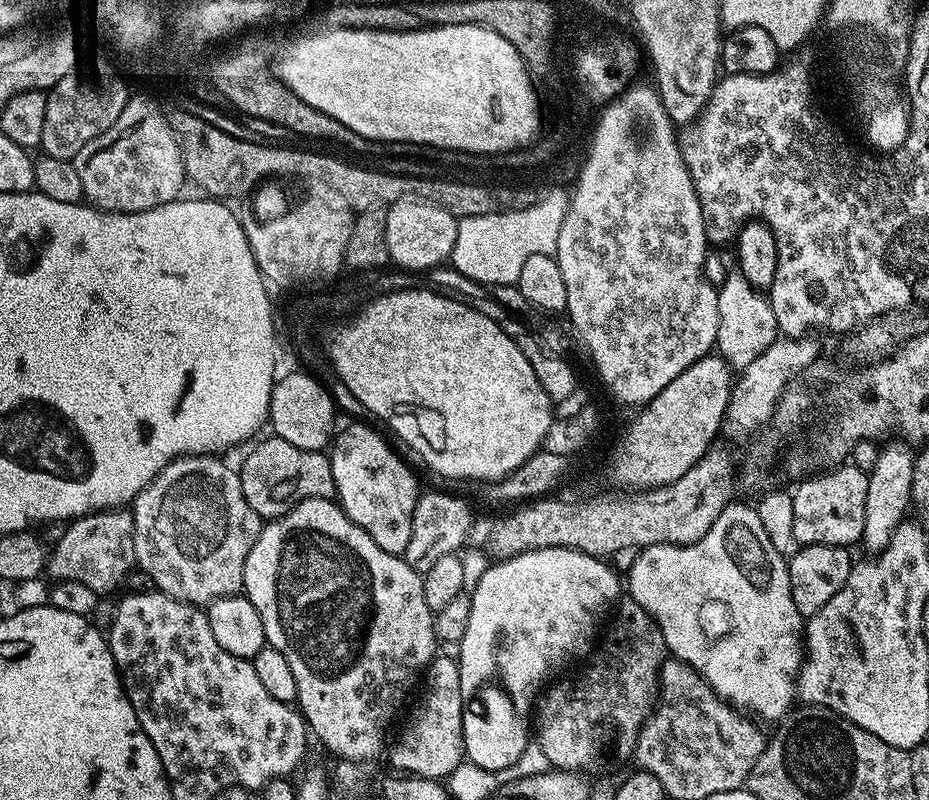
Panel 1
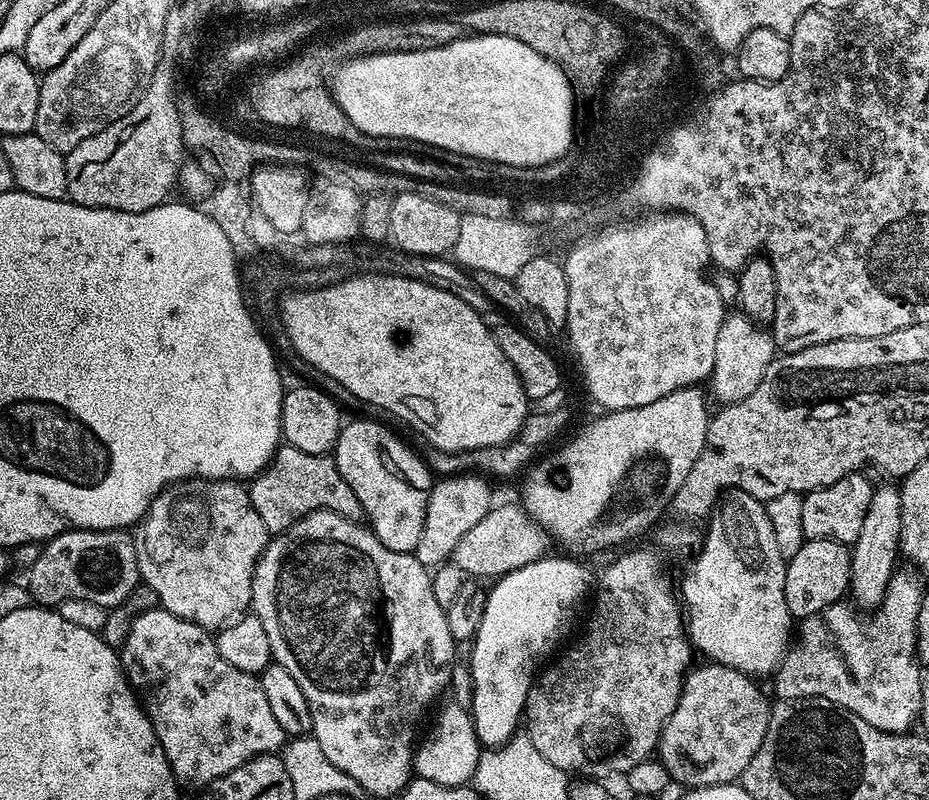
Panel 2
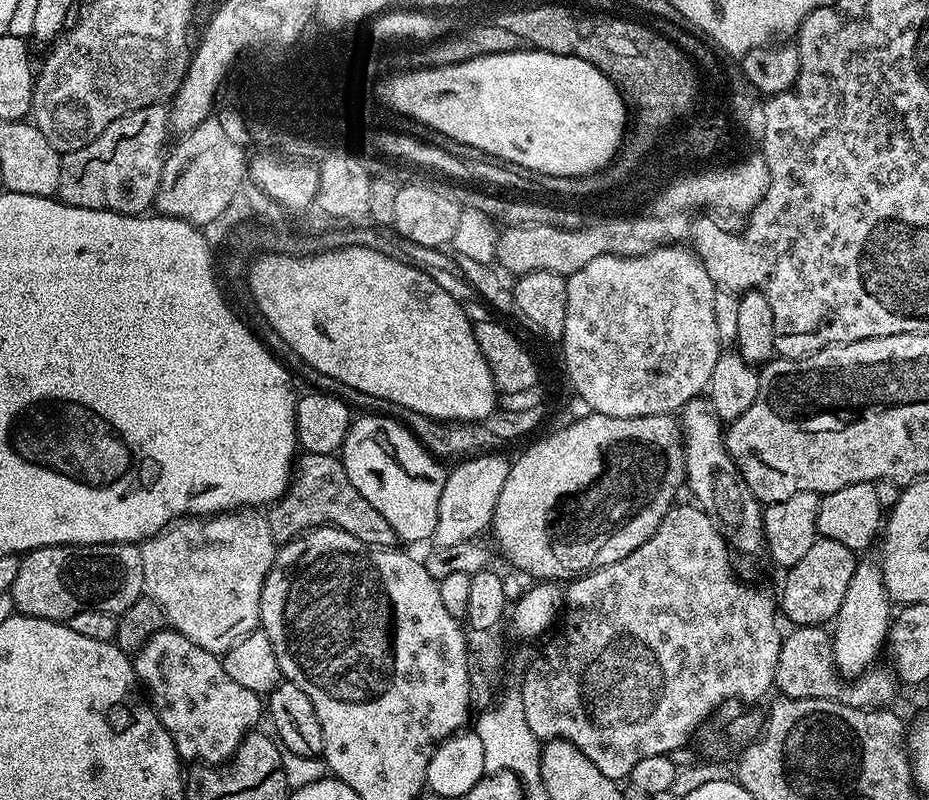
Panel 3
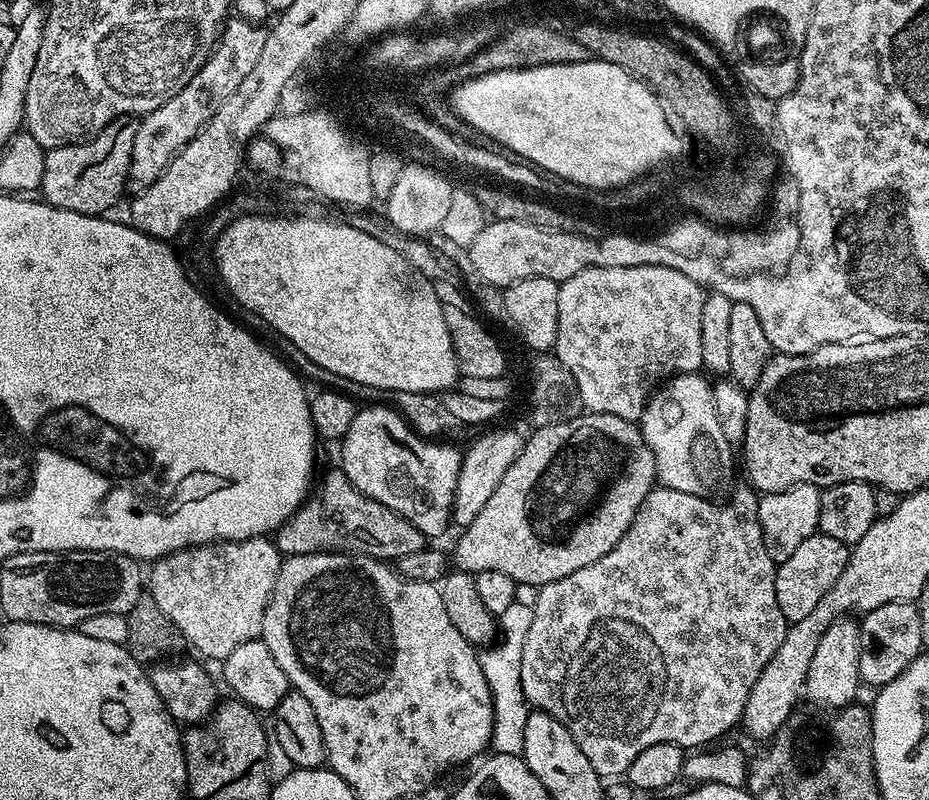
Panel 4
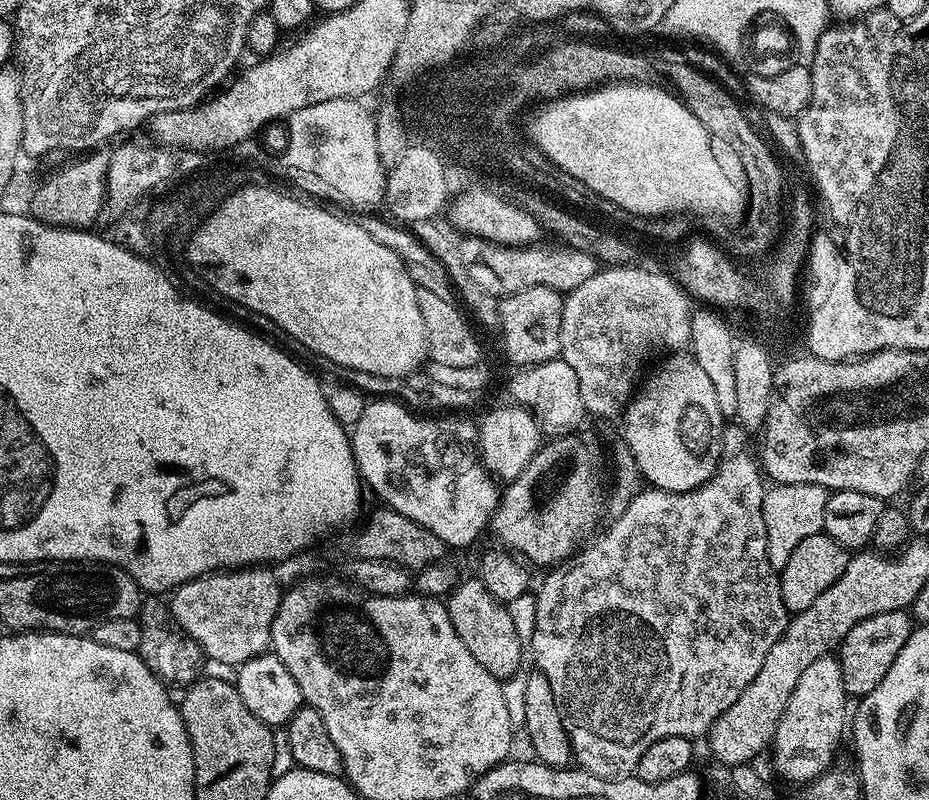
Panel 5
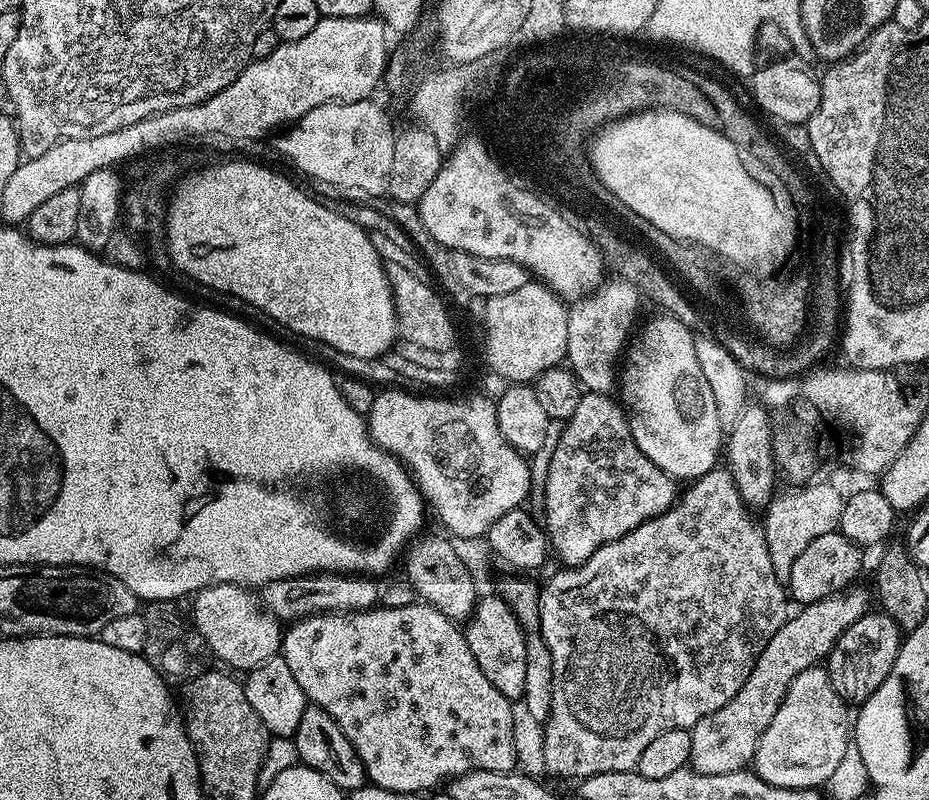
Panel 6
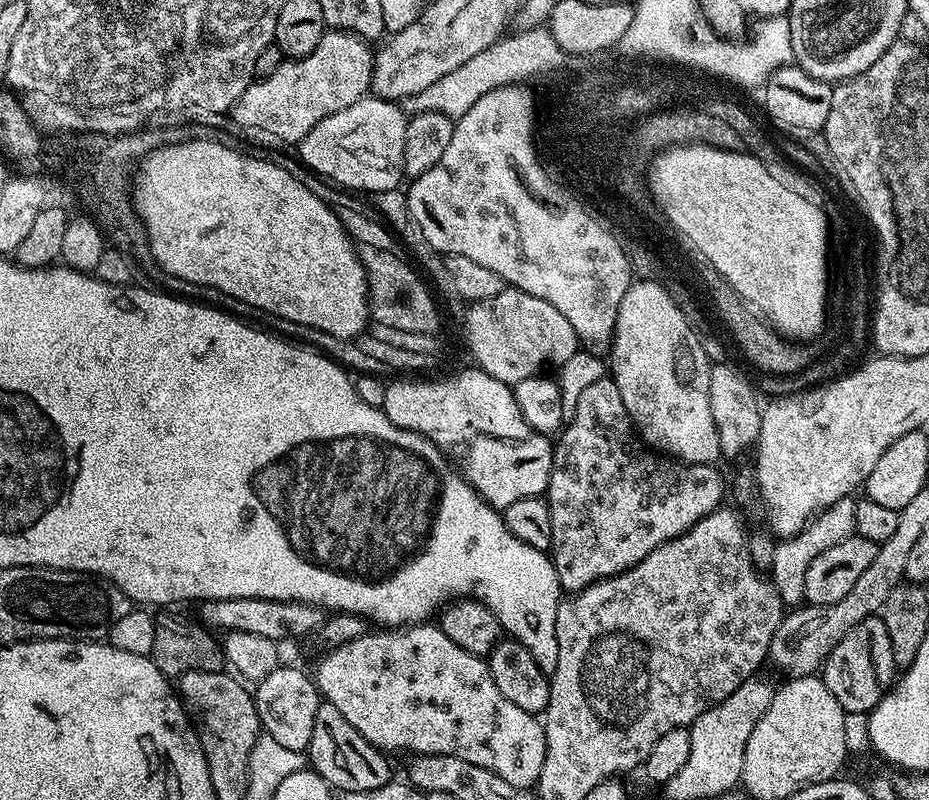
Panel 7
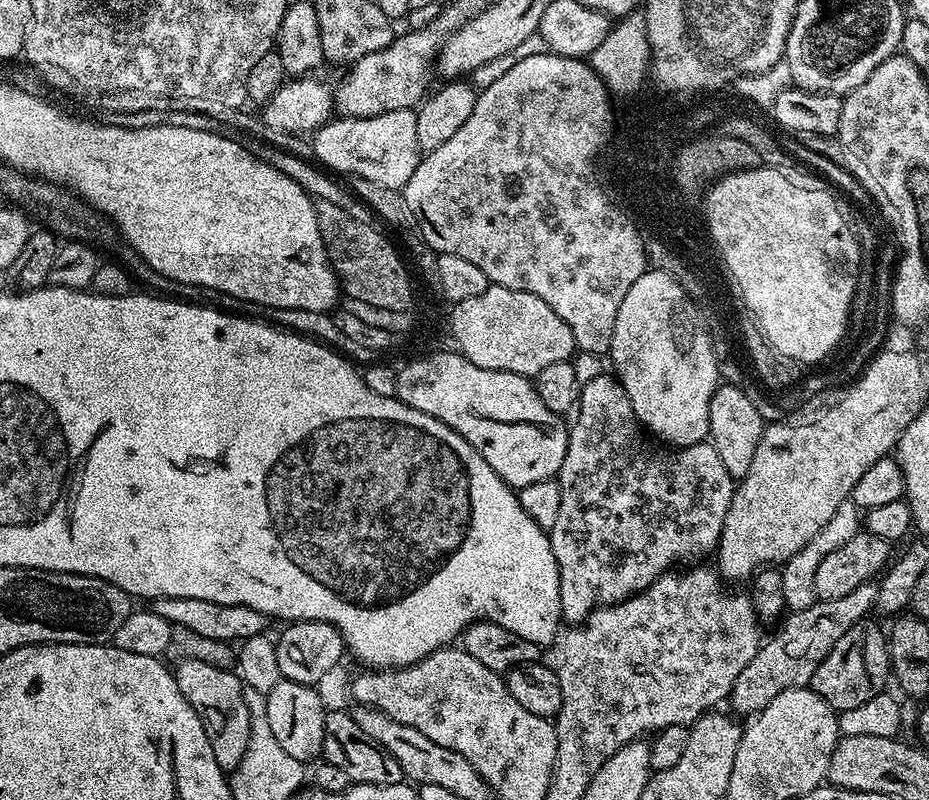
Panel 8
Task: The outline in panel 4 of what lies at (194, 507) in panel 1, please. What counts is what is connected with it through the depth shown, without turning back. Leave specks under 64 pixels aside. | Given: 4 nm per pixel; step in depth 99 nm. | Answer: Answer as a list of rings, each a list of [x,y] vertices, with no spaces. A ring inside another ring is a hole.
[[[263,536],[198,544],[155,561],[152,573],[147,573],[146,588],[154,602],[158,602],[158,610],[178,626],[189,645],[222,662],[230,650],[260,636],[262,618],[281,563],[275,543]]]

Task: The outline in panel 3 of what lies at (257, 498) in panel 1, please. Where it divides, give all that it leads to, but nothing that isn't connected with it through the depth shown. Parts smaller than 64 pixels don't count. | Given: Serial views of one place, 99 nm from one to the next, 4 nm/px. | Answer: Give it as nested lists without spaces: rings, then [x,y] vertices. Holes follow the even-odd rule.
[[[307,454],[297,459],[294,475],[283,496],[267,509],[266,519],[276,545],[289,544],[296,536],[302,536],[313,528],[341,528],[346,534],[354,534],[362,542],[375,548],[390,548],[398,537],[390,522],[354,490],[346,478],[344,463],[339,455]]]

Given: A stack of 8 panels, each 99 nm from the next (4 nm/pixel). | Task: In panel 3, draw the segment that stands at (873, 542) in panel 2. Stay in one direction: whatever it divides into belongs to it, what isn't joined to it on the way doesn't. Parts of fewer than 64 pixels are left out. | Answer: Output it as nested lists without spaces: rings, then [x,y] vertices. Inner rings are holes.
[[[857,559],[854,578],[850,578],[850,586],[846,586],[846,598],[842,598],[842,606],[834,621],[836,629],[833,627],[830,632],[836,671],[841,677],[863,676],[877,663],[876,655],[885,647],[890,621],[894,616],[893,609],[888,607],[888,591],[879,563],[875,559]]]

